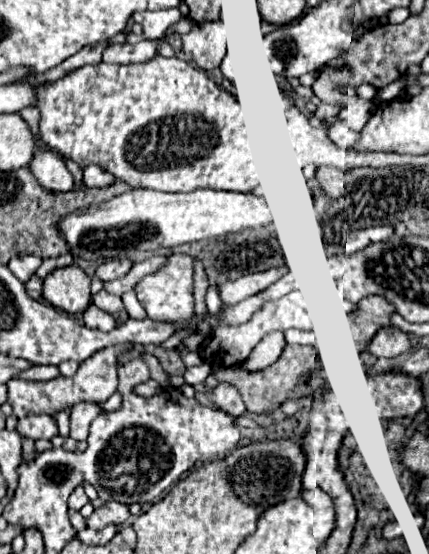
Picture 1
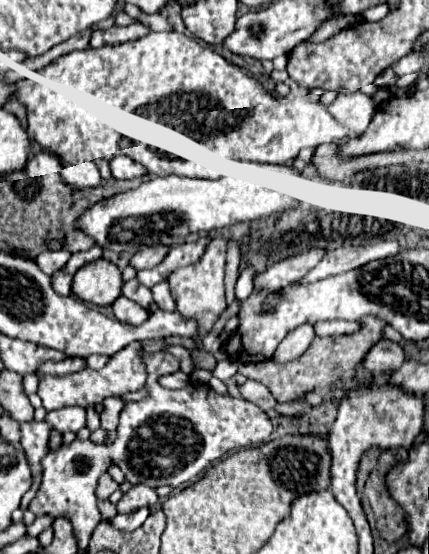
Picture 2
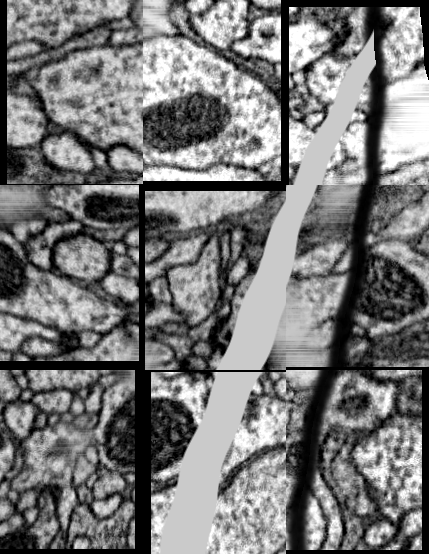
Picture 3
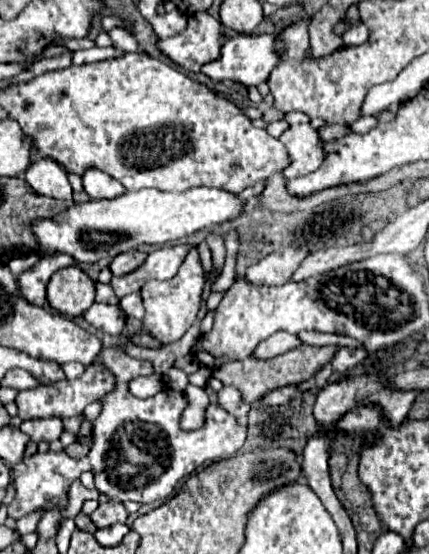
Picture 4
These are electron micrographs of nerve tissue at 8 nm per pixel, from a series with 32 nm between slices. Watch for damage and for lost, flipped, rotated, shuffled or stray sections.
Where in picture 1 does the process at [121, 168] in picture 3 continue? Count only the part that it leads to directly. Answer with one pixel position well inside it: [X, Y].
[95, 177]

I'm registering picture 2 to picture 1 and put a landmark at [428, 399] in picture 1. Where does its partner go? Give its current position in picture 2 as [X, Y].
[423, 425]

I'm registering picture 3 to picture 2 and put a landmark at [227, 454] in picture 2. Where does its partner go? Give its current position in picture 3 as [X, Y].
[253, 456]

